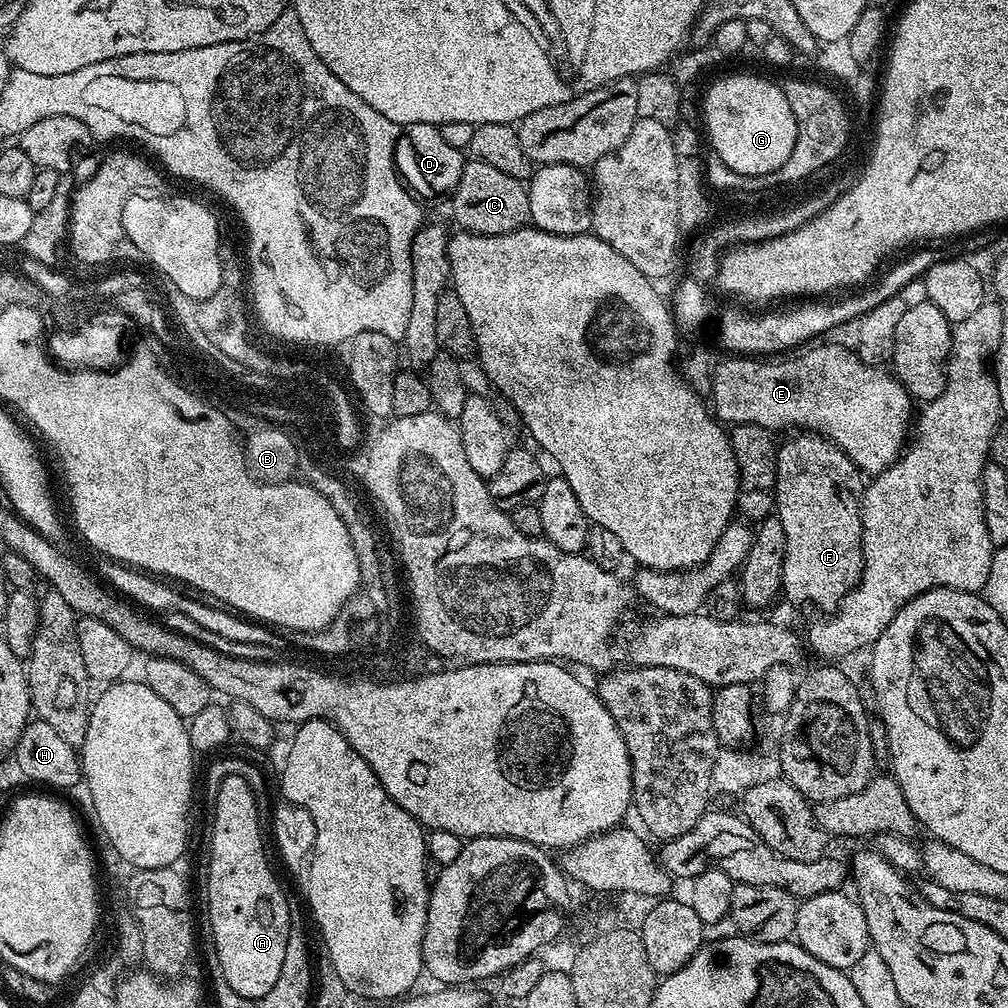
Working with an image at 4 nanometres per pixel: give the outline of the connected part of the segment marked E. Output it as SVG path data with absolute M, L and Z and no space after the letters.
M828 342L817 343L787 358L749 358L733 355L731 358L724 358L728 360L721 359L711 372L710 404L714 409L715 419L728 426L757 424L768 428L773 434L780 434L783 428L818 432L826 439L833 440L861 473L884 472L899 458L909 443L910 417L913 415L914 401L895 375L888 373L887 376L879 367L862 362L841 344L824 343Z

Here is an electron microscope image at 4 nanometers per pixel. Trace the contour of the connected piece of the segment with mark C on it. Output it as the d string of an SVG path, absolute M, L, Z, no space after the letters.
M469 159L462 170L462 178L458 178L458 186L450 193L452 212L461 229L466 232L477 232L483 236L510 234L514 230L525 227L529 223L530 198L525 181L510 178L510 174L502 174L495 166L486 166L486 162Z

